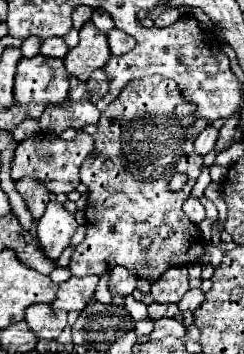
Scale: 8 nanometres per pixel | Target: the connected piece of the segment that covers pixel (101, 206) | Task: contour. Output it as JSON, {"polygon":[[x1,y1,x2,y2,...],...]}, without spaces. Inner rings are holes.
{"polygon":[[149,76,141,80,131,80,123,88,119,98,113,104,109,104,107,110,101,112,99,124,89,126,89,130,87,126,83,128,93,136,97,156,91,160,87,158,81,166,81,182,89,188,85,208,87,234,71,256,73,276,101,276,103,272,111,270,111,266,121,264,133,270,137,276,155,280,171,266,185,266,199,260,199,256,203,254,203,246,199,246,203,244,199,228,181,210,181,204,189,198,191,188,203,166,203,158,197,156,193,150,195,138,189,130,193,124,191,118,191,106,183,100,177,84,163,76],[175,172,187,172,189,176,187,184,179,192,171,192,167,186],[143,236,151,238,151,246,147,250,139,246,139,238]]}

